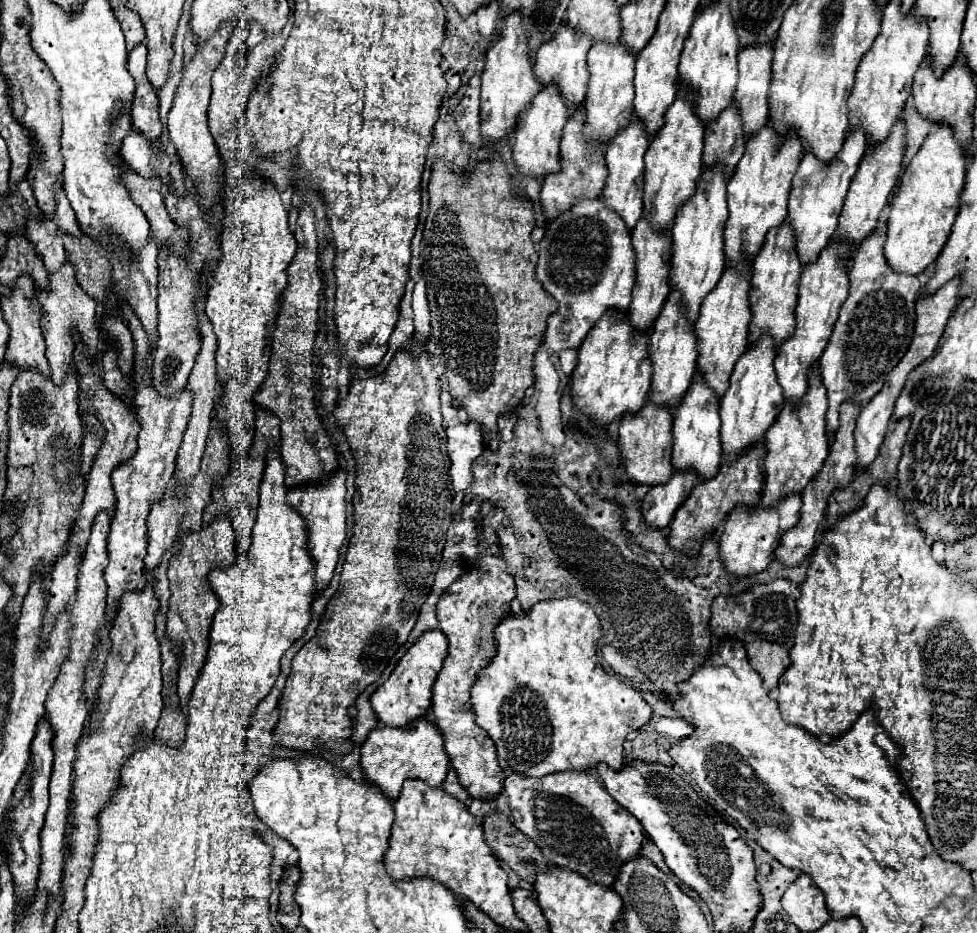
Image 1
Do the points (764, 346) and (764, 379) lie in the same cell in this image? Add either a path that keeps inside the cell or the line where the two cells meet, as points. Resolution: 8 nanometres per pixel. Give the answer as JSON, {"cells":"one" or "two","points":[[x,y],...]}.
{"cells":"one","points":[[763,363]]}

